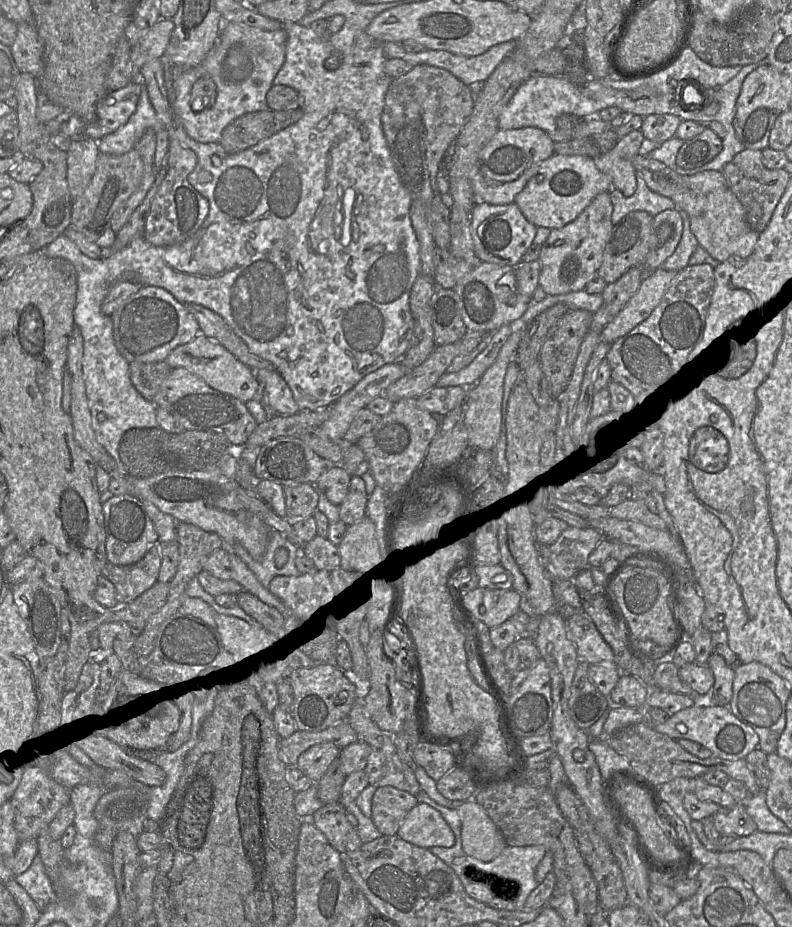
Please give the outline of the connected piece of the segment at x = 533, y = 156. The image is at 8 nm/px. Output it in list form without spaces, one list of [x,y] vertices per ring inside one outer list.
[[[540,128],[499,129],[481,150],[475,166],[471,170],[471,185],[477,202],[491,205],[514,203],[515,197],[522,191],[530,178],[535,175],[541,162],[554,154],[554,143],[547,132]]]

